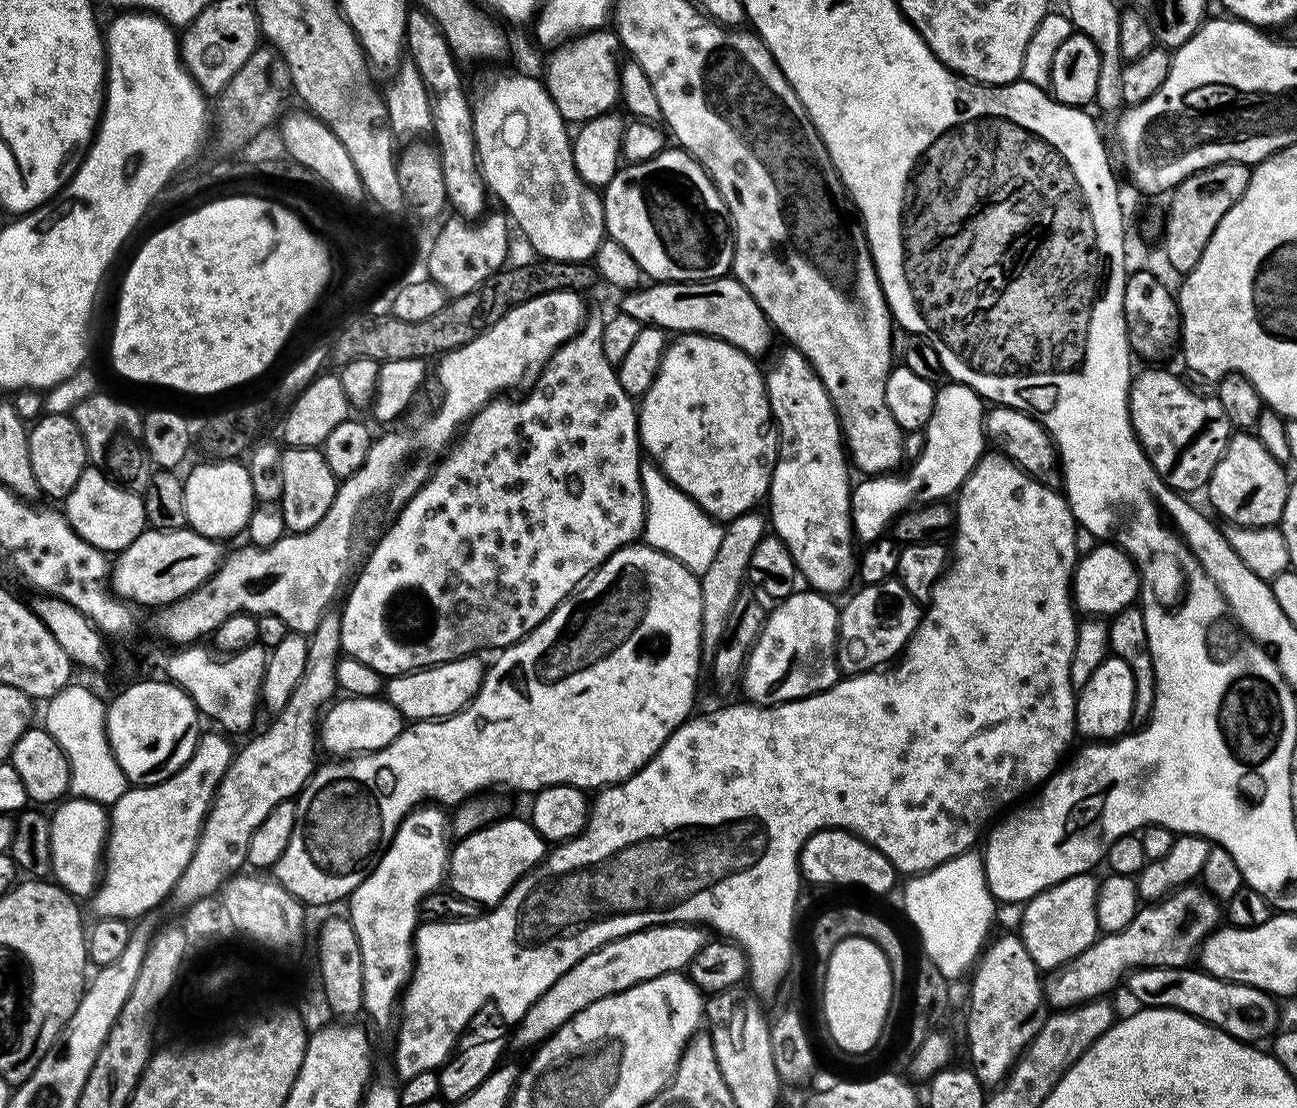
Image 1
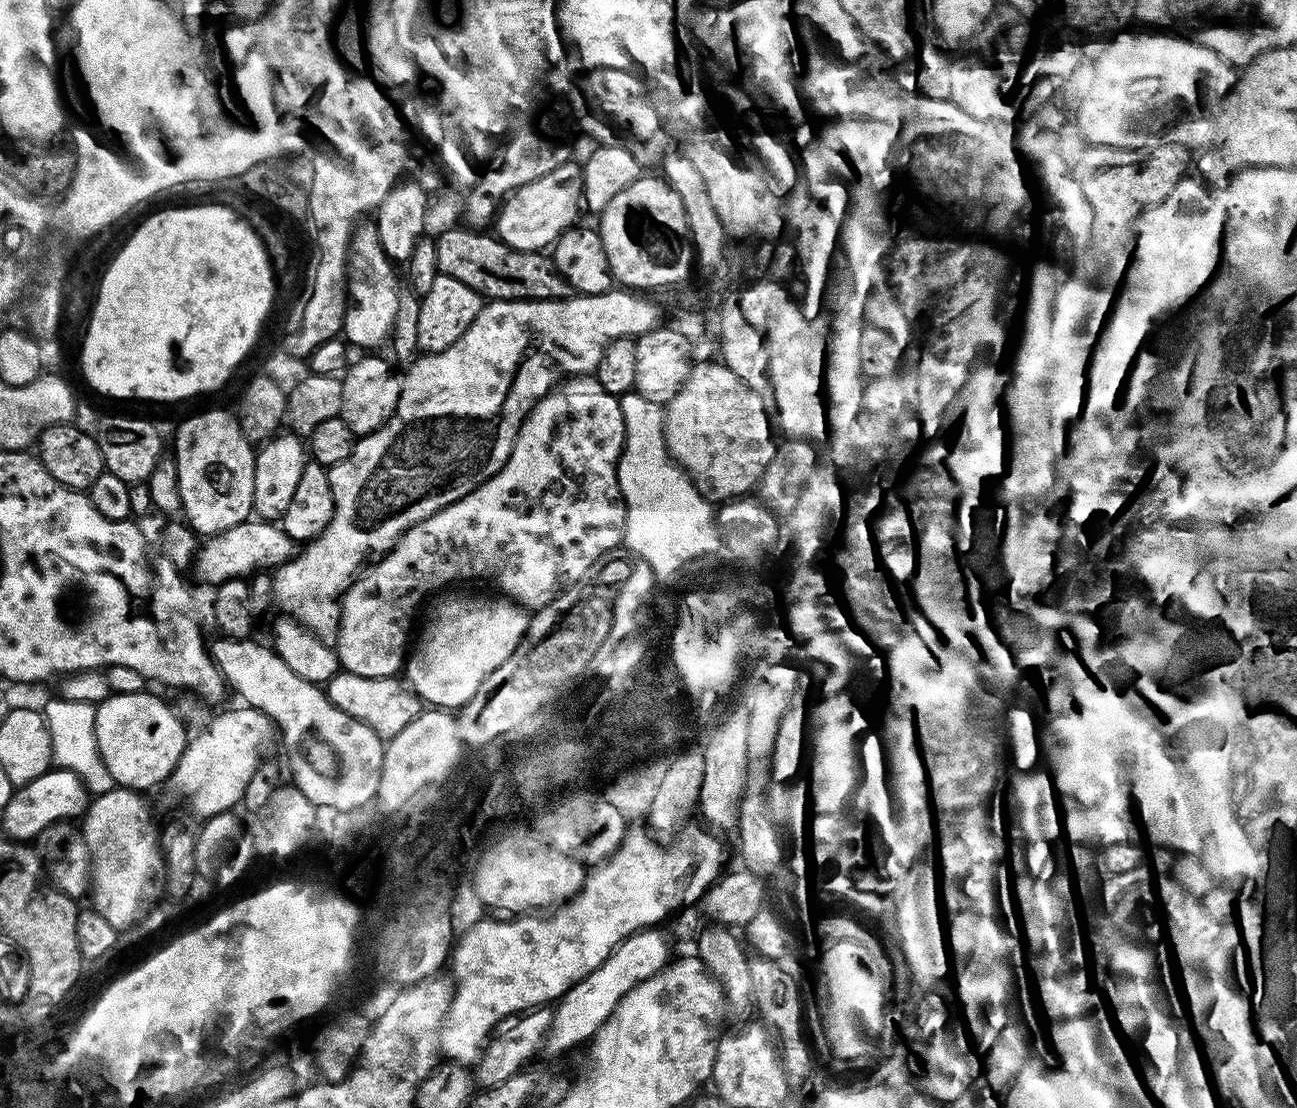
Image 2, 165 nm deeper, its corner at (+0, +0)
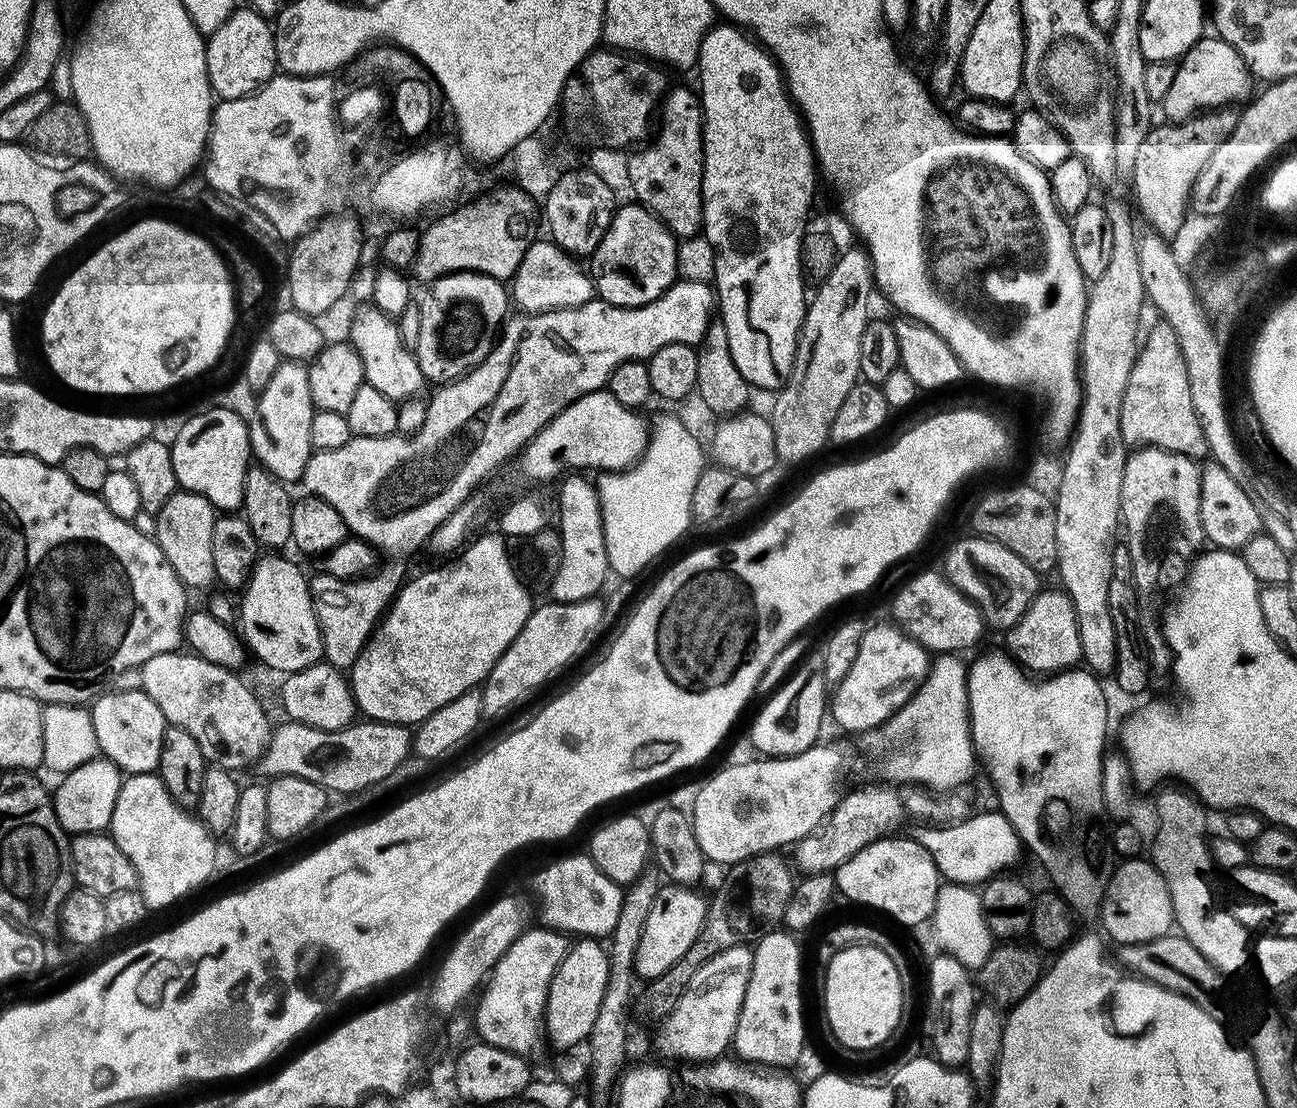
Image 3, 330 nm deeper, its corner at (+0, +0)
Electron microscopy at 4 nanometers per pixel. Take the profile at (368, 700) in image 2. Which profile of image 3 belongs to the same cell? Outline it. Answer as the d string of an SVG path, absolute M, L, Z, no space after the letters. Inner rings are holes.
M327 662L312 664L300 672L285 675L283 680L284 685L280 688L280 704L284 707L285 717L288 720L299 720L306 726L333 732L349 727L357 719L358 709L352 696L349 677L334 665Z

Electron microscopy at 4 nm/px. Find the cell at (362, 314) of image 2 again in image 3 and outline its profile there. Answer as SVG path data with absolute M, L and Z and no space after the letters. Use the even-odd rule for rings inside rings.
M364 306L354 318L350 337L352 347L358 350L364 367L364 379L374 390L382 390L386 398L403 402L416 396L426 387L422 370L416 361L415 351L402 342L400 325L381 308Z

